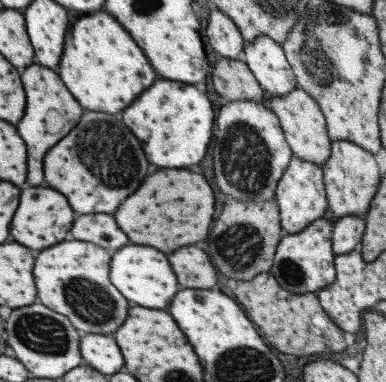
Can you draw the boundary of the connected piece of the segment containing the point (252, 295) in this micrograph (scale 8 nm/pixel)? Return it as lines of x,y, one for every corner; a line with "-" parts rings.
261,273
251,281
237,281
233,293
243,311
247,311
247,317
257,327
261,327
259,333
267,339
267,343
273,343
271,347
279,349
283,354
299,357
323,351
337,353
346,349
344,331
323,312
314,293
290,293
282,289
270,273

